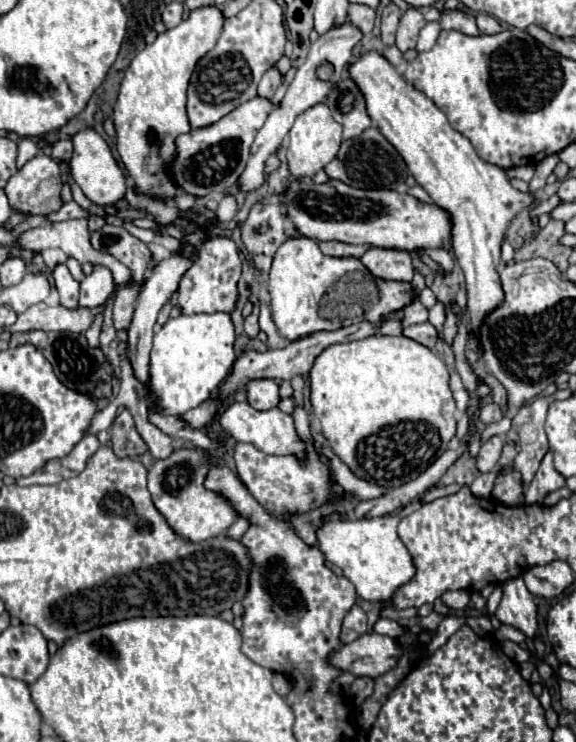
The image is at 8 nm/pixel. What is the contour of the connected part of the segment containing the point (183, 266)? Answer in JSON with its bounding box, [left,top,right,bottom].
[128,253,192,385]

